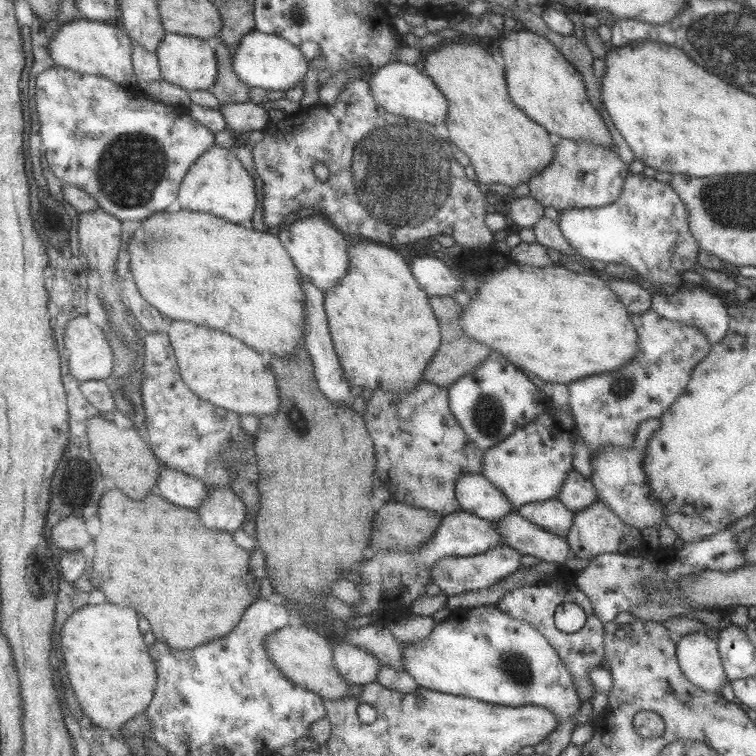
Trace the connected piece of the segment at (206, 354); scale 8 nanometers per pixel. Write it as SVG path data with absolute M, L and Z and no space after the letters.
M171 321L166 324L166 329L177 352L182 377L203 400L257 418L277 412L282 397L269 355L251 348L231 333L191 322Z

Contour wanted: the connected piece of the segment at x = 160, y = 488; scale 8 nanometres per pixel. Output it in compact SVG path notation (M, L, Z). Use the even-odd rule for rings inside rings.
M165 467L161 472L156 490L167 500L197 510L202 500L208 497L210 487L197 477L169 467Z

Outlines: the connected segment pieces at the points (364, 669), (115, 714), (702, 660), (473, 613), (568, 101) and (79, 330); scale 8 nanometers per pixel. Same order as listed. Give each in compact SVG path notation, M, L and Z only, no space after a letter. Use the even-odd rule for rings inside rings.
M343 641L335 645L334 658L335 667L339 669L341 677L349 681L349 685L365 686L378 682L383 663L366 650Z
M107 602L99 606L81 608L62 628L63 654L69 672L68 678L71 678L71 684L77 692L83 710L93 723L109 730L118 739L121 739L121 726L125 726L131 718L148 710L158 686L158 670L153 657L149 654L150 648L145 644L145 636L139 628L140 614L141 612L137 612L135 608L123 608Z
M703 631L690 632L682 637L676 638L676 657L681 673L695 688L701 688L709 694L719 694L719 690L727 681L723 671L720 656L718 655L718 644Z
M479 605L468 609L454 609L451 611L445 620L436 622L431 629L431 632L421 640L404 645L405 671L415 678L415 683L422 688L427 688L433 692L441 692L443 694L451 694L453 696L463 696L463 698L473 698L481 702L503 705L508 707L518 707L525 705L540 706L548 710L554 716L557 723L569 721L576 712L579 706L582 705L582 700L577 696L577 690L573 686L571 674L567 672L567 668L563 666L560 656L555 652L555 649L541 636L541 633L533 628L530 624L511 618L506 612L499 610L496 605Z
M523 28L507 31L499 39L504 62L504 79L511 102L549 135L584 140L602 147L616 148L599 113L586 97L579 74L544 37Z
M86 315L71 320L65 344L70 371L77 380L107 380L114 369L114 352L104 328L93 324Z

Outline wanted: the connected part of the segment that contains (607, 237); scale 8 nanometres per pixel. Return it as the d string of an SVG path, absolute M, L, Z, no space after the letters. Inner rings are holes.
M635 173L625 177L620 196L613 203L597 208L569 208L559 212L559 230L567 240L567 245L573 249L573 253L583 260L601 261L605 264L615 262L630 266L641 278L648 280L657 291L660 286L686 286L679 276L684 270L695 270L697 254L701 251L699 245L691 238L689 223L687 223L687 211L685 204L681 203L677 193L671 189L668 183L657 182L653 177L648 178L643 173Z

